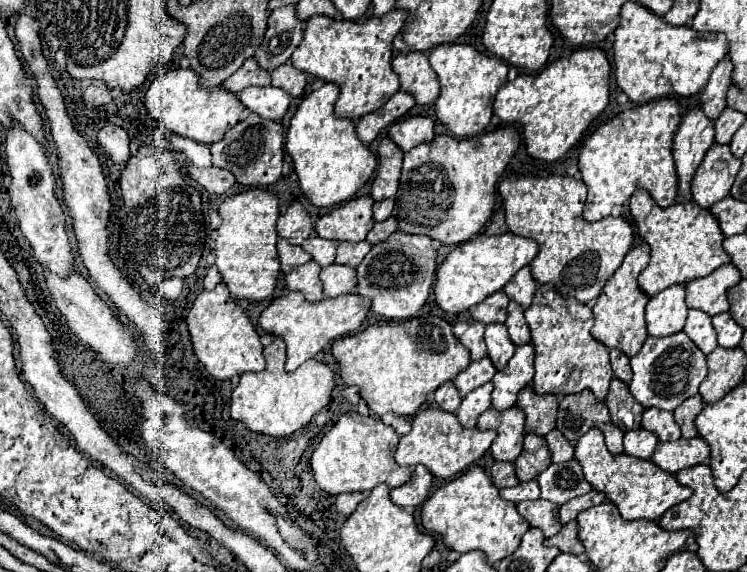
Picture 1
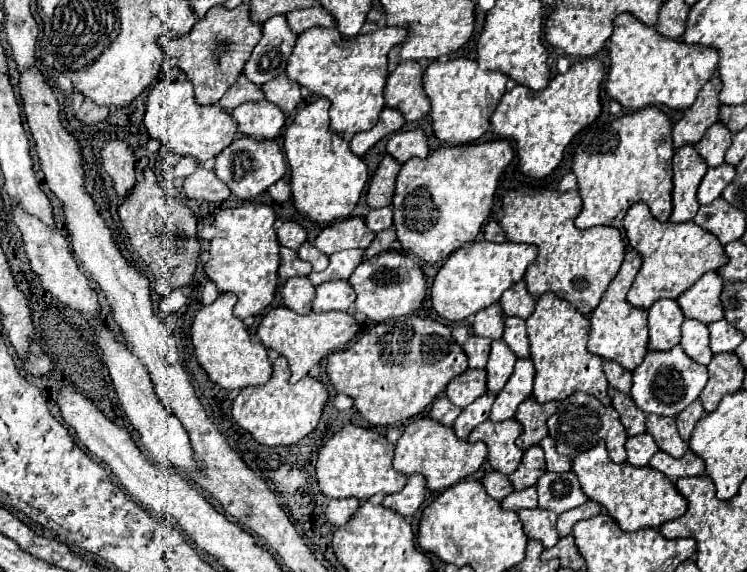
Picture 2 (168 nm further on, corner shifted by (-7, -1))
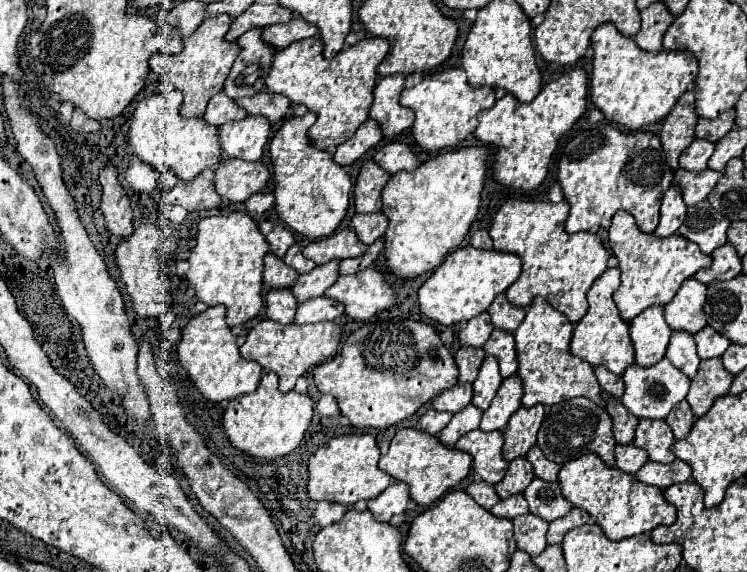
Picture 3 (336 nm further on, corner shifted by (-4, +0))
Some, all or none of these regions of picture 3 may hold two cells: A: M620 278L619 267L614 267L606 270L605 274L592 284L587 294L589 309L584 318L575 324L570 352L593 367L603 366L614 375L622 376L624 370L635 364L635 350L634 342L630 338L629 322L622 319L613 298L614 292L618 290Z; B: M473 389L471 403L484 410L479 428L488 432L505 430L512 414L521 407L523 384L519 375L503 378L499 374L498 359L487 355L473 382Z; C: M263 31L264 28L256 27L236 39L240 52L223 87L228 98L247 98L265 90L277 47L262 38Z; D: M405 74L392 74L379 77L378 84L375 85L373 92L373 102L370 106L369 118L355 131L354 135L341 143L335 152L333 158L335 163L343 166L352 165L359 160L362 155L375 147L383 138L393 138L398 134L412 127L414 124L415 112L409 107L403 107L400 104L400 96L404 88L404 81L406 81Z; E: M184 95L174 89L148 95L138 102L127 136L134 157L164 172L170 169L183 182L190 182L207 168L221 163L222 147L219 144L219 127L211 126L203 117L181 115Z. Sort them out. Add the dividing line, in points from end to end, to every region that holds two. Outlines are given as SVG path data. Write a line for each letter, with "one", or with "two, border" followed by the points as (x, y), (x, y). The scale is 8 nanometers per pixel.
A: one
B: two, border (503, 378), (495, 395), (484, 410)
C: one
D: two, border (368, 118), (373, 118), (378, 123), (383, 137)
E: one

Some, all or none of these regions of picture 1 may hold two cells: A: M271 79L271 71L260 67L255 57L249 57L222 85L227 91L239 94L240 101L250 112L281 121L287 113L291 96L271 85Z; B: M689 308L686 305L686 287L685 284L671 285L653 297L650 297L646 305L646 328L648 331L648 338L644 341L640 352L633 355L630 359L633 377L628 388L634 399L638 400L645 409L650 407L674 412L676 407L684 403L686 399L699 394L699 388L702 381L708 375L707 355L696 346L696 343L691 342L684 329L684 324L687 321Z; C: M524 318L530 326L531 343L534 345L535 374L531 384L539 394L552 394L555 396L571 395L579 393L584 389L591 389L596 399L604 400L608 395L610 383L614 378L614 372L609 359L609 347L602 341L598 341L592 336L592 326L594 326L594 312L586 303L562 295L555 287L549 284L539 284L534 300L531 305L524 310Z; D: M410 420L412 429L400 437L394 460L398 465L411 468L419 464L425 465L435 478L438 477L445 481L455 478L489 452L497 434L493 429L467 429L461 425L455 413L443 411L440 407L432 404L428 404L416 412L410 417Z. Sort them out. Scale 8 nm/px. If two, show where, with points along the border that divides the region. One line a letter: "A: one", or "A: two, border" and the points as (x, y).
A: two, border (270, 85), (250, 85), (239, 94)
B: two, border (682, 330), (664, 336), (649, 336)
C: one
D: one

